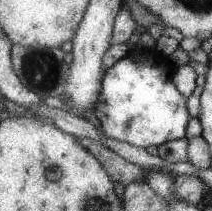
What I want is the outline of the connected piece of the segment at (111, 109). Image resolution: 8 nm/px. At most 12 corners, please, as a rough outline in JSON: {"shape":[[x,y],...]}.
{"shape":[[134,51],[107,69],[96,115],[136,147],[184,139],[176,68]]}

